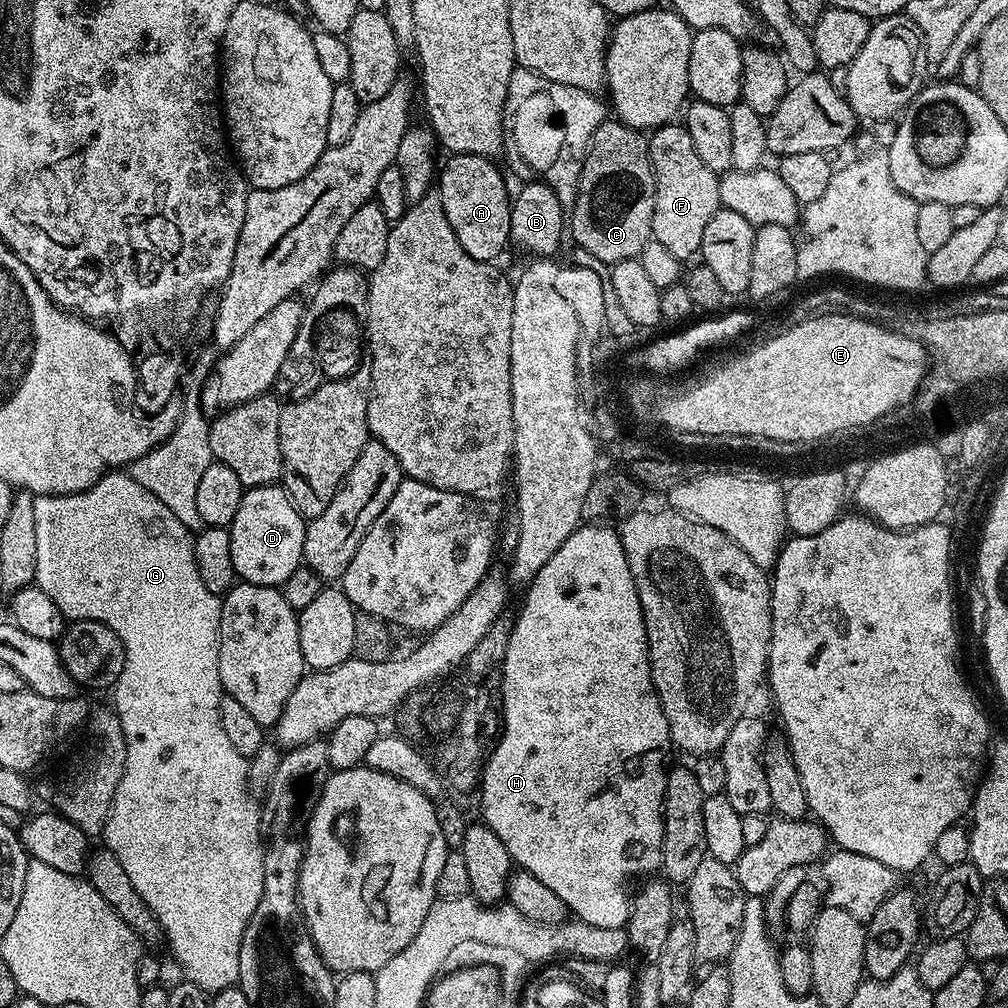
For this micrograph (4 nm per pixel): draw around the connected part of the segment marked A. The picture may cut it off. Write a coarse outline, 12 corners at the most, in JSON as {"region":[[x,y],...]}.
{"region":[[487,156],[447,157],[442,210],[470,258],[509,247],[512,200]]}

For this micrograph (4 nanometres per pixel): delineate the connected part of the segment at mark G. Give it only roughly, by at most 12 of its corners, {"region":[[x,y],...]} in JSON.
{"region":[[124,470],[36,496],[35,587],[118,634],[104,828],[183,975],[264,889],[221,597]]}

